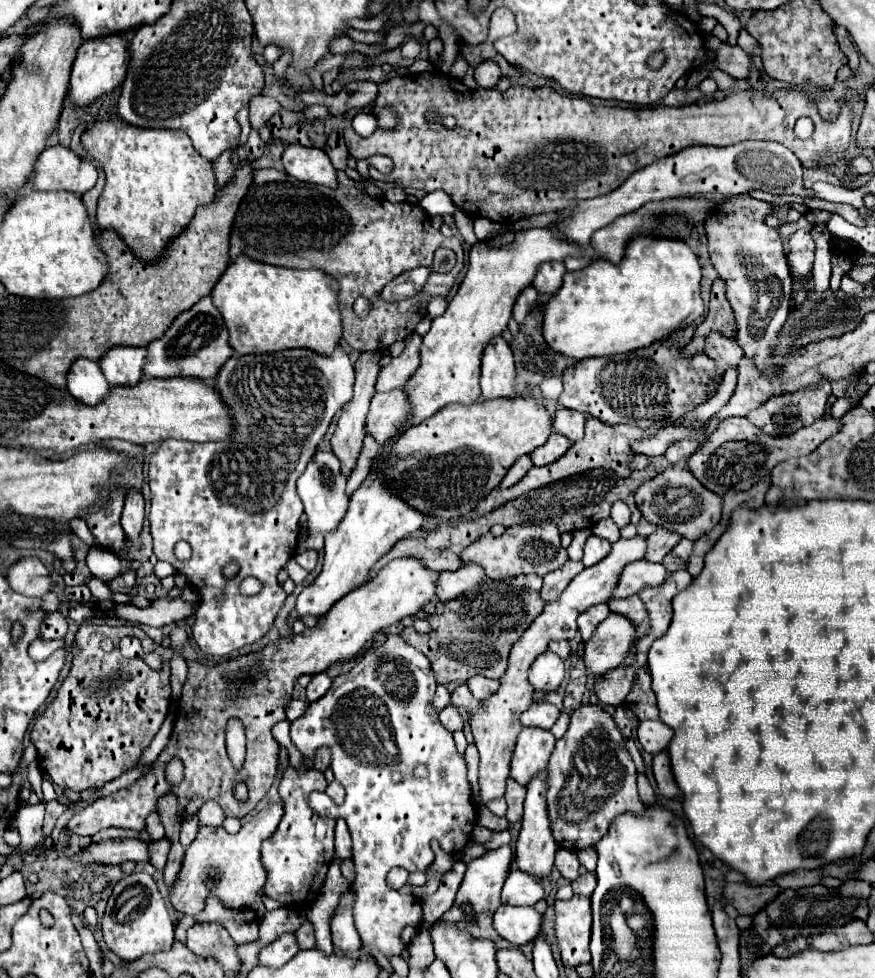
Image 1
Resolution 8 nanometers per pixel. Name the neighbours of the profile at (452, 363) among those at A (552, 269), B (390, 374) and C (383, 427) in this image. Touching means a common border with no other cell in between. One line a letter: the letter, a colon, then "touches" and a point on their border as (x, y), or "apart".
A: touches (539, 267)
B: touches (418, 363)
C: touches (409, 415)

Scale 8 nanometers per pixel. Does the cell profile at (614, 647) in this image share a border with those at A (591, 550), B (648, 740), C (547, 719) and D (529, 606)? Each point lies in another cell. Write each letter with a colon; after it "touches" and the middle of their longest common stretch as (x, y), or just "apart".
A: apart
B: apart
C: apart
D: apart

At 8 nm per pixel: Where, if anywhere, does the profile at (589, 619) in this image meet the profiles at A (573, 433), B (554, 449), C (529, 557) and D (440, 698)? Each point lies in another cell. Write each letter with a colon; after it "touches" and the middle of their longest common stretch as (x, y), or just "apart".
A: apart
B: apart
C: apart
D: apart

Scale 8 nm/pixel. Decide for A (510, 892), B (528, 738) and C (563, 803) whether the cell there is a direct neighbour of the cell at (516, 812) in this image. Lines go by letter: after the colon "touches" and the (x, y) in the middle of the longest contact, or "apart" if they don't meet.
A: apart
B: touches (517, 781)
C: apart

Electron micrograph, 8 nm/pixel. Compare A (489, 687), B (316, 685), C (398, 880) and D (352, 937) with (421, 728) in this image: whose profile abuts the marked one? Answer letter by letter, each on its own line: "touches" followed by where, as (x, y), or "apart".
A: apart
B: touches (324, 694)
C: touches (389, 871)
D: touches (353, 917)

